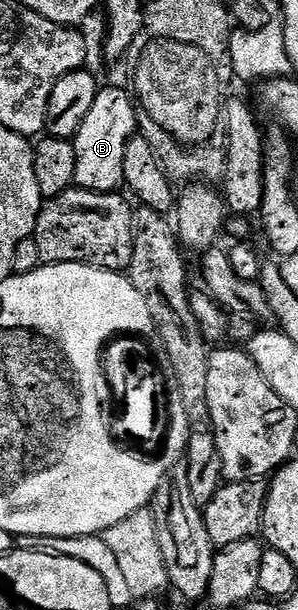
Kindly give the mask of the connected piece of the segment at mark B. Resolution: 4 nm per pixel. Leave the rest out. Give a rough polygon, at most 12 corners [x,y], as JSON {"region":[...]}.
{"region":[[100,89],[73,139],[75,186],[110,194],[124,185],[136,99]]}

